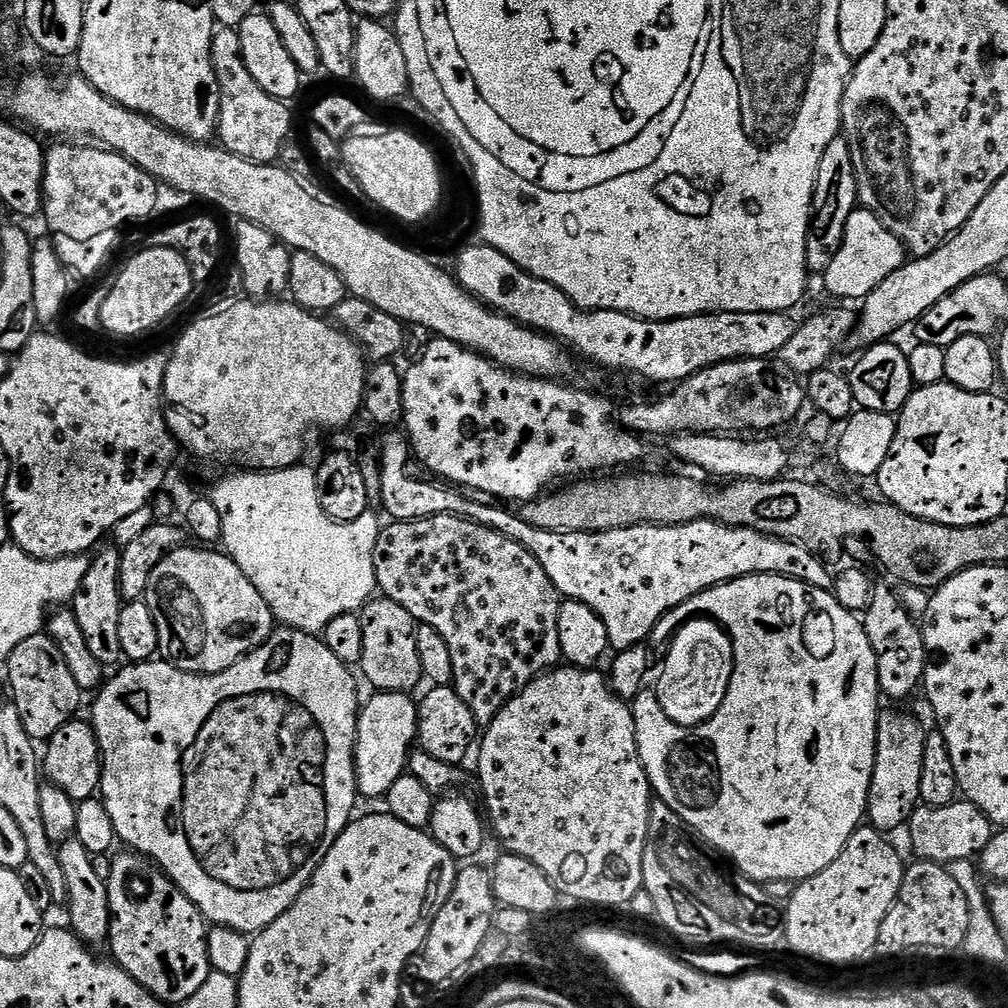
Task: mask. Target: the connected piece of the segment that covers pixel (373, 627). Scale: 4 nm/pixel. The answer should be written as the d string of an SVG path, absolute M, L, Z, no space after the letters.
M373 598L360 609L360 622L362 624L362 658L360 659L359 671L364 671L364 676L373 684L373 689L382 692L406 692L411 693L412 688L422 684L424 671L418 662L418 646L416 645L416 621L398 602L385 600L383 598Z

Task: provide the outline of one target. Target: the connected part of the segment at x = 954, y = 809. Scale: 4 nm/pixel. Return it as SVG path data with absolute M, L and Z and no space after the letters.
M963 798L957 799L955 804L947 804L941 808L917 807L906 828L910 832L910 838L913 839L915 855L921 860L943 865L958 859L979 857L994 834L994 825L988 816L982 814L978 806L969 804Z

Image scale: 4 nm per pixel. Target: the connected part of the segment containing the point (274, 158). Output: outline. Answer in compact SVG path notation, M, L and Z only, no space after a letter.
M217 27L210 42L210 58L220 87L219 143L227 152L243 160L255 164L276 164L292 132L289 105L283 100L275 100L262 90L262 86L258 86L258 82L254 82L242 59L242 38L237 29Z

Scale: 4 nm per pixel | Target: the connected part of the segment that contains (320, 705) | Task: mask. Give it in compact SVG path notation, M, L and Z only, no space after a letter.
M283 626L273 630L265 644L253 648L250 654L246 654L238 662L234 662L234 666L230 666L213 676L184 672L181 668L176 668L173 664L167 663L160 658L153 658L147 662L132 662L124 667L119 669L121 672L117 676L109 675L99 691L95 693L94 699L96 701L92 704L92 716L90 715L92 729L96 732L96 737L100 743L102 767L100 770L99 795L104 801L106 810L110 810L110 822L114 822L114 830L119 843L127 846L133 852L139 852L141 856L147 856L152 863L158 865L183 890L186 898L190 898L190 902L194 902L194 906L198 906L198 910L209 925L233 928L236 932L245 934L261 932L266 926L270 926L270 922L277 920L296 901L298 894L302 894L302 890L310 882L314 870L320 865L322 858L326 858L330 846L334 846L334 842L340 837L342 830L353 819L354 813L352 811L356 808L356 800L358 801L358 793L356 791L356 718L358 715L358 700L356 704L356 680L352 677L353 669L349 665L343 664L326 647L319 635L311 632L300 632L297 628L285 628Z

